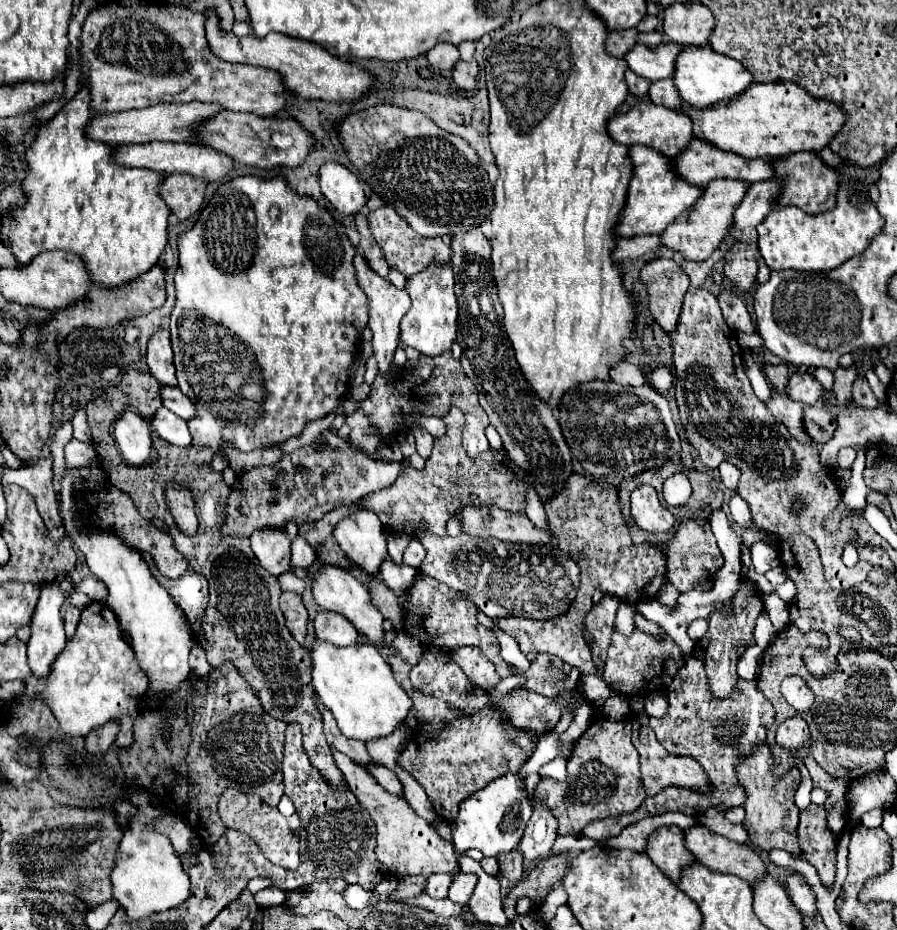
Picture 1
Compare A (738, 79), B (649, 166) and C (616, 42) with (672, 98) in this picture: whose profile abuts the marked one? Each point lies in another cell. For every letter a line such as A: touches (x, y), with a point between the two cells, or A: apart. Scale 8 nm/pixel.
A: touches (678, 92)
B: apart
C: apart

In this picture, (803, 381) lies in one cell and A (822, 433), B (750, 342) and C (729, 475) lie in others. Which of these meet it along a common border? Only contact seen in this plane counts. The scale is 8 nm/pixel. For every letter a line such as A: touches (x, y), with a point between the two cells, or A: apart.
A: touches (813, 404)
B: apart
C: apart

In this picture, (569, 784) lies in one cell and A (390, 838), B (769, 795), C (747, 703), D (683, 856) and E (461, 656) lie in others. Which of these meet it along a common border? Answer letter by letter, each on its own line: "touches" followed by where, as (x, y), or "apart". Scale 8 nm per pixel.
A: apart
B: apart
C: touches (614, 816)
D: apart
E: apart

